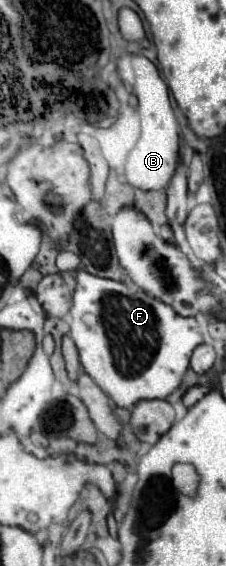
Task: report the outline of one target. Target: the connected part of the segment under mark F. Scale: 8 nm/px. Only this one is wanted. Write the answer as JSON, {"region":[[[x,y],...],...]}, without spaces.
{"region":[[[84,269],[76,271],[70,337],[78,347],[84,373],[118,407],[132,407],[146,399],[166,399],[180,387],[192,351],[202,343],[196,317],[180,317],[150,293],[132,289],[122,281],[96,277]]]}

